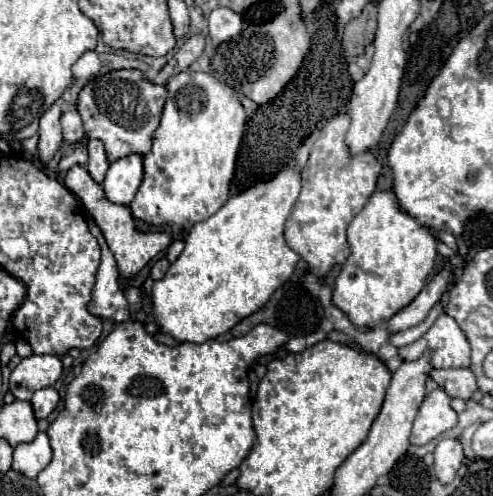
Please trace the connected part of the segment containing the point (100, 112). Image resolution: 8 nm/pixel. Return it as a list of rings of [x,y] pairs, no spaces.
[[[116,70],[94,78],[84,86],[78,100],[78,112],[90,138],[98,138],[106,146],[110,162],[128,154],[146,154],[152,148],[152,134],[160,124],[166,102],[166,86],[152,84],[138,70]]]

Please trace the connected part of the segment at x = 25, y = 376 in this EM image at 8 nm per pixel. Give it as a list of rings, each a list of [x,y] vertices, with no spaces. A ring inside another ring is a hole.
[[[28,356],[12,370],[10,390],[18,400],[30,400],[32,392],[54,386],[62,374],[62,360],[58,356]]]

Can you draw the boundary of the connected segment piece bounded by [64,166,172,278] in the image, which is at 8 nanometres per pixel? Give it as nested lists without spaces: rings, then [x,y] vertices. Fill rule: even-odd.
[[[84,166],[70,168],[64,182],[80,198],[80,202],[84,204],[88,214],[102,228],[104,238],[108,242],[108,248],[114,252],[114,258],[118,262],[118,270],[124,278],[130,278],[130,276],[138,274],[152,258],[156,258],[160,254],[160,250],[166,250],[170,246],[172,236],[168,232],[164,232],[164,230],[152,230],[152,232],[138,230],[136,222],[134,222],[134,216],[130,212],[130,206],[122,206],[122,204],[114,204],[114,202],[106,200],[104,192],[102,192],[102,186],[98,182],[94,182],[94,178],[90,176],[90,172],[86,172]]]

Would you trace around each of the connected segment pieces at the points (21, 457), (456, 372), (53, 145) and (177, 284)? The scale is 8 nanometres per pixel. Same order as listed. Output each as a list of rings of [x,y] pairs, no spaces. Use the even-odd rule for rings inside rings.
[[[38,432],[32,442],[18,444],[14,448],[12,470],[20,472],[28,478],[36,478],[36,474],[48,466],[50,458],[52,458],[52,448],[48,442],[48,434]]]
[[[432,368],[428,376],[438,384],[446,386],[446,392],[454,398],[472,398],[476,392],[476,376],[470,368]]]
[[[62,98],[56,100],[46,114],[40,118],[40,142],[38,142],[38,154],[42,162],[48,162],[54,152],[62,146],[62,128],[60,128],[60,116],[62,116]]]
[[[290,162],[272,180],[232,196],[208,220],[194,224],[182,254],[166,276],[152,284],[152,314],[158,328],[178,342],[202,344],[260,310],[300,260],[284,240],[284,224],[298,194],[300,174]]]

